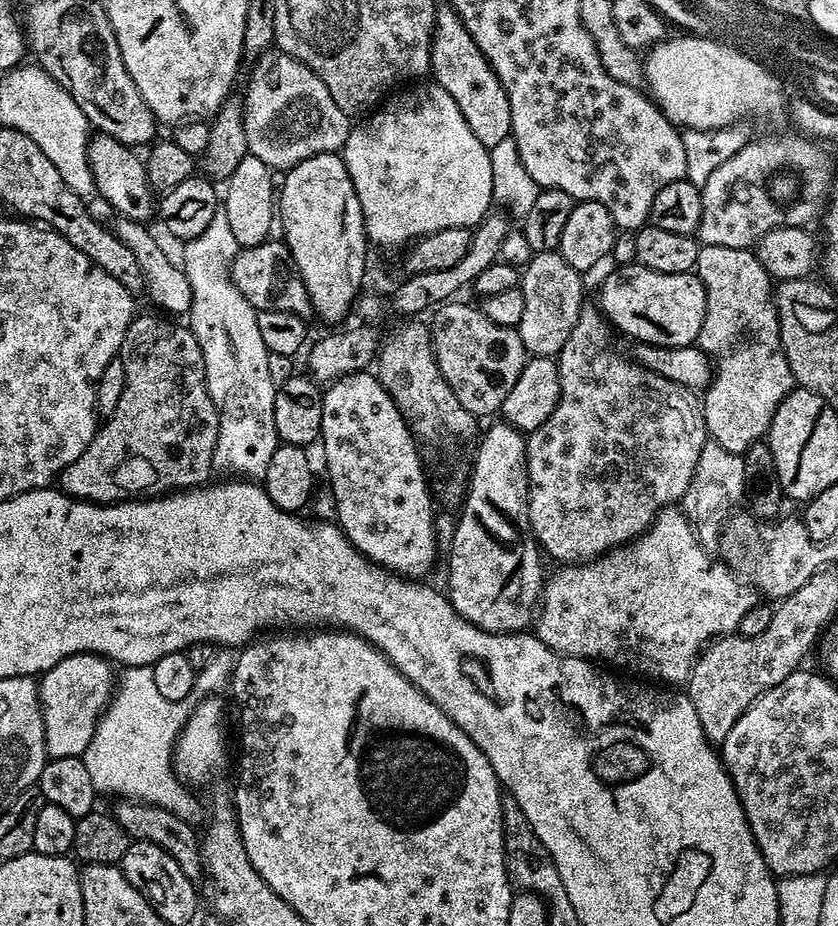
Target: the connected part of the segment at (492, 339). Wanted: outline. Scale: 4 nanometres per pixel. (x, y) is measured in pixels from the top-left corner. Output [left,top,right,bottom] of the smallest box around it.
[431,303,530,418]

